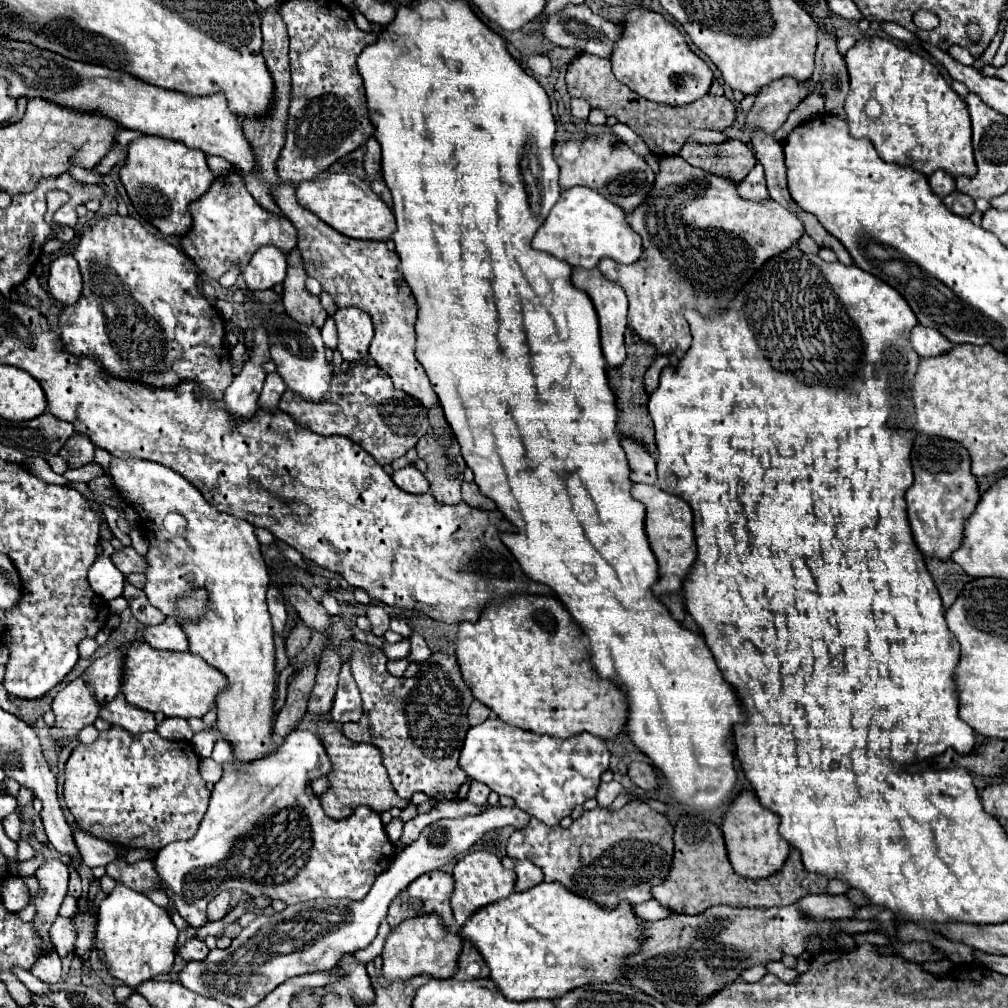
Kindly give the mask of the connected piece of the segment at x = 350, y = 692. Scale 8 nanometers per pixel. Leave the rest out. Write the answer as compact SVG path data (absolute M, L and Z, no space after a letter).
M348 662L342 664L338 674L338 688L334 696L334 704L330 710L330 718L338 724L356 722L362 716L362 698L357 688Z

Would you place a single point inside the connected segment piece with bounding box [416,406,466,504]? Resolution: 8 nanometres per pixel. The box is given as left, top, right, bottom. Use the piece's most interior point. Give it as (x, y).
(438, 448)

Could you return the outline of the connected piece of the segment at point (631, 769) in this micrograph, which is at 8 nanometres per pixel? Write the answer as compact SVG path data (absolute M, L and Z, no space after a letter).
M632 762L628 766L628 776L642 790L654 790L658 786L654 768L650 764L646 764L646 762Z

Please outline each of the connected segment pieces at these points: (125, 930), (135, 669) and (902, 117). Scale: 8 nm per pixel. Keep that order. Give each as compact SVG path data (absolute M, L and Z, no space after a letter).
M116 884L116 888L98 906L98 956L106 964L108 972L114 978L122 980L130 990L138 988L142 982L152 980L158 974L172 970L176 938L178 928L172 924L170 914L164 908L156 906L146 894L134 892L124 884Z
M130 642L126 646L128 654L124 664L122 694L132 706L142 710L162 712L168 718L202 718L214 706L218 692L228 686L228 680L220 670L212 668L192 652L162 652L146 642Z
M880 36L858 40L854 48L846 52L844 58L850 74L850 94L844 104L844 120L848 122L850 134L854 138L870 138L882 160L900 166L910 166L924 176L930 176L936 170L946 170L954 178L972 178L976 174L976 162L972 152L972 128L966 102L948 86L948 82L940 76L934 64L930 64L916 52L900 48L892 40Z

